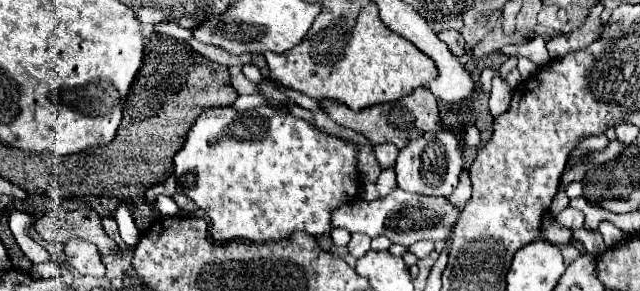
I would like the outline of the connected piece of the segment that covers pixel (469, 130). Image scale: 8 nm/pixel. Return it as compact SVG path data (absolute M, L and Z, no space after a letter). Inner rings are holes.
M474 123L465 126L466 147L477 147L481 142L480 131Z

